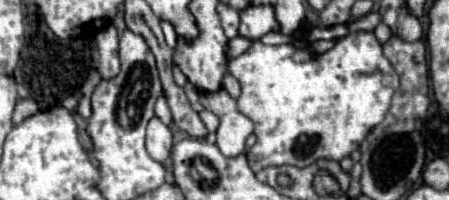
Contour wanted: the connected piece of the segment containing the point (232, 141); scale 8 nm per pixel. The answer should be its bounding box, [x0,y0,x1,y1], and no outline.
[200,87,252,157]

